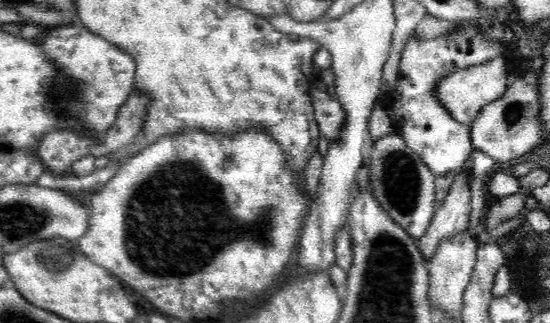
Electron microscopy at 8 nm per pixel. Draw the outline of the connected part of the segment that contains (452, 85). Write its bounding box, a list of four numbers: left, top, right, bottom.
[434,54,512,126]

